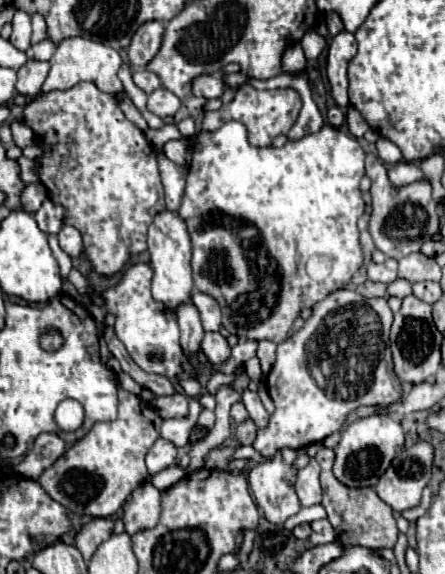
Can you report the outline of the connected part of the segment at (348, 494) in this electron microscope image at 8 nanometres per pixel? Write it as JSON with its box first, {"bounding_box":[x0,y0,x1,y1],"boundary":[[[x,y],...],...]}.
{"bounding_box":[314,447,396,549],"boundary":[[[320,447],[316,457],[314,457],[320,467],[320,483],[322,483],[322,507],[328,513],[328,521],[336,529],[338,541],[340,543],[350,543],[350,545],[364,545],[372,549],[392,549],[396,545],[396,519],[392,515],[392,509],[376,495],[374,487],[370,489],[350,489],[342,485],[334,473],[332,473],[332,463],[334,463],[334,451],[328,447]]]}

